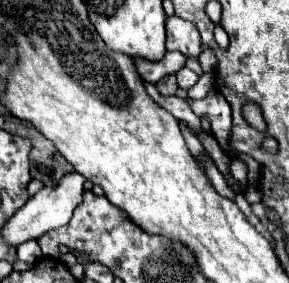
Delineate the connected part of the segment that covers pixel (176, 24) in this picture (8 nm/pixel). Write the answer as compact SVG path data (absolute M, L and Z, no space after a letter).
M172 16L166 22L166 32L168 32L166 50L178 50L184 54L184 58L198 60L198 56L202 52L202 42L200 42L200 34L192 22Z

